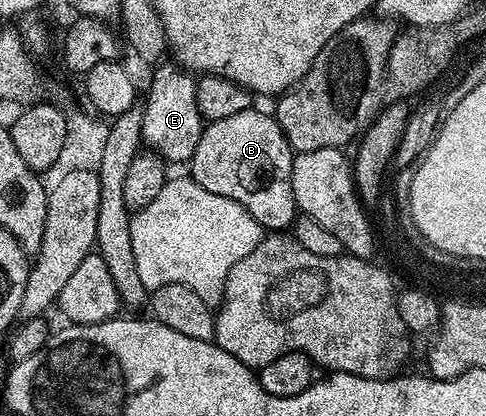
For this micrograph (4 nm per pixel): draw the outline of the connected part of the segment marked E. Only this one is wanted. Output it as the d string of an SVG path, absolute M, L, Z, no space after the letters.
M164 61L155 68L152 84L148 87L148 100L138 119L138 131L149 148L164 158L165 164L187 164L198 149L198 137L202 137L205 119L198 113L196 79L185 68L172 61Z

